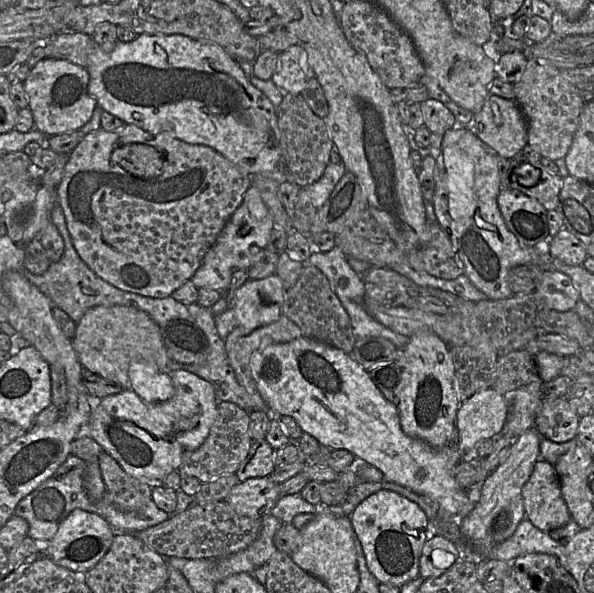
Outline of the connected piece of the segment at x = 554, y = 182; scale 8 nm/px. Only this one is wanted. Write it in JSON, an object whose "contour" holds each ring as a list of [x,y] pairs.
{"contour":[[[541,165],[536,169],[539,171],[539,180],[534,186],[522,186],[512,178],[510,188],[537,199],[547,211],[556,210],[564,178],[559,174],[549,173]]]}

